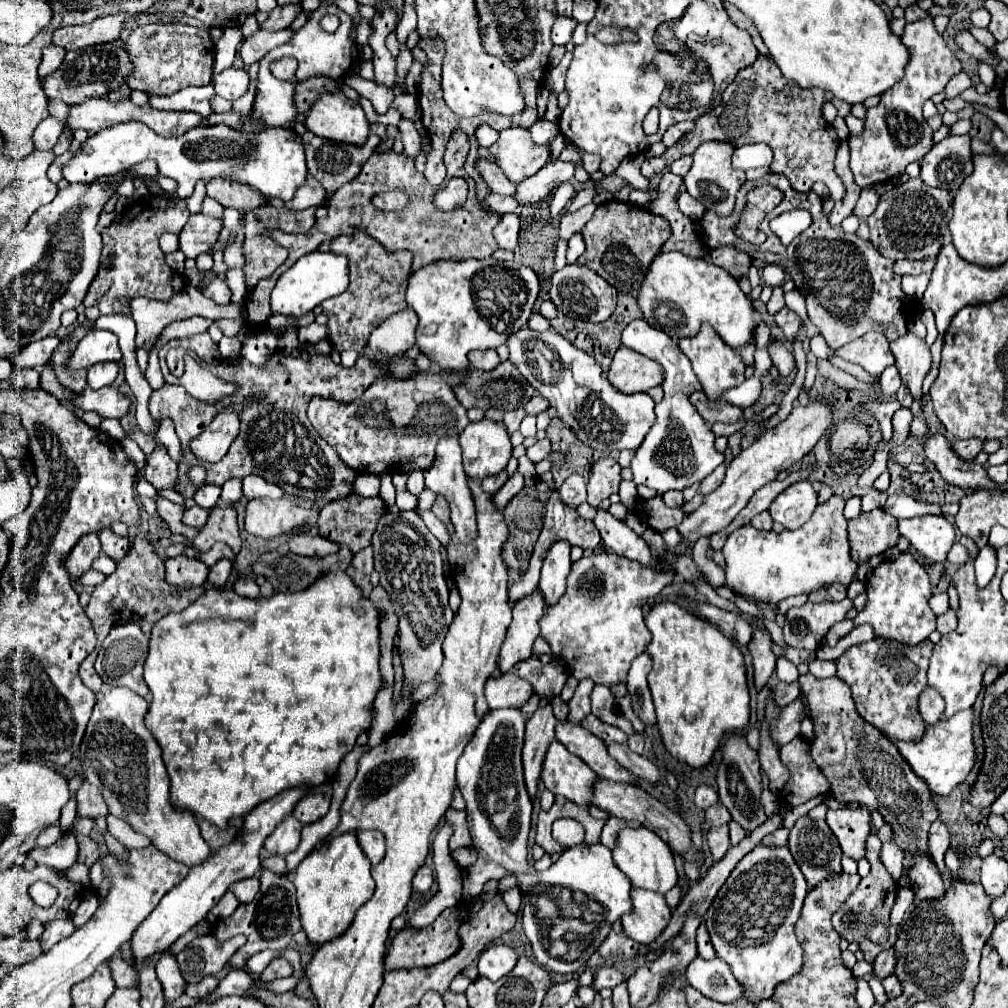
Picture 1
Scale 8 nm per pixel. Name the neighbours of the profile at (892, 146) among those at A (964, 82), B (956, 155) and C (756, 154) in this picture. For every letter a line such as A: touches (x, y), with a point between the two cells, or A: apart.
A: touches (950, 79)
B: touches (927, 152)
C: apart

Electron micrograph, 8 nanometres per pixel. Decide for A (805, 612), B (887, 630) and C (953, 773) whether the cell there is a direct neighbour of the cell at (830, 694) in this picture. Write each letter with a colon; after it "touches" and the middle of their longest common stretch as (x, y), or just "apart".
A: apart
B: apart
C: touches (912, 769)

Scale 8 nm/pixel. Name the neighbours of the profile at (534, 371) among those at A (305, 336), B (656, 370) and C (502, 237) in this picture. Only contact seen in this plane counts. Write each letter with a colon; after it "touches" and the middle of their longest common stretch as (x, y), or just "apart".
A: apart
B: touches (620, 390)
C: apart

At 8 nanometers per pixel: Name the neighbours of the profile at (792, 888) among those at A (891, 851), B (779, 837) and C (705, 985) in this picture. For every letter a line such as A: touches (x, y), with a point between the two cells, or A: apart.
A: apart
B: touches (772, 846)
C: touches (732, 973)

